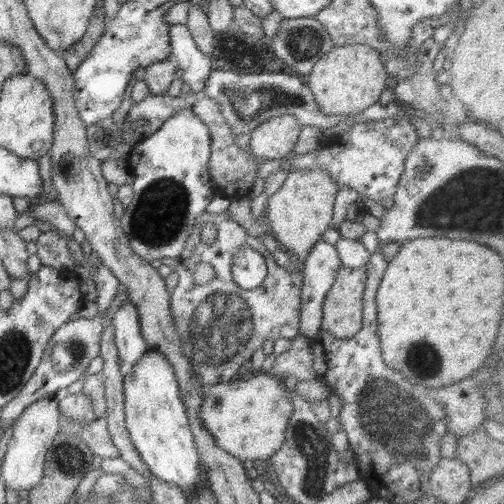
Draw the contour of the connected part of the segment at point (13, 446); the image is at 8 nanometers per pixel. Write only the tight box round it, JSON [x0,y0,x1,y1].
[1,394,61,495]

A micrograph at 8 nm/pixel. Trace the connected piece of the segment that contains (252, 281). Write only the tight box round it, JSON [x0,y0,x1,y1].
[231,247,267,290]

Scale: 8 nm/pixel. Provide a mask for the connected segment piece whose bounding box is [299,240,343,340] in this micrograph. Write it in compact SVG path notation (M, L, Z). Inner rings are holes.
M324 240L316 241L303 264L299 334L311 340L321 330L324 299L343 264L336 247Z

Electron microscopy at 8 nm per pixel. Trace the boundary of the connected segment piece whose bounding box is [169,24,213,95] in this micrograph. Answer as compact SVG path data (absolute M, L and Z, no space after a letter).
M186 24L170 25L169 33L172 59L183 72L185 90L203 95L206 79L213 70L211 57L198 48Z

